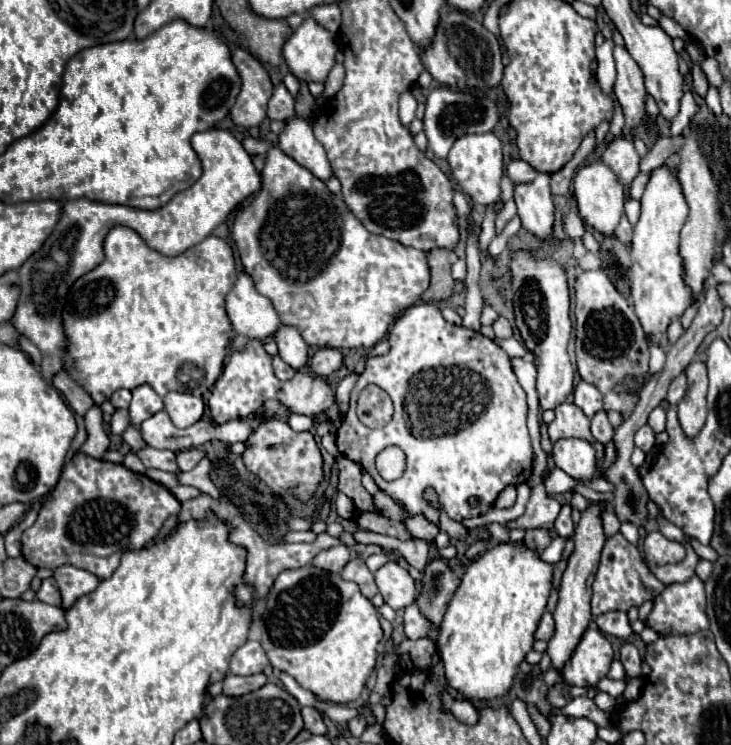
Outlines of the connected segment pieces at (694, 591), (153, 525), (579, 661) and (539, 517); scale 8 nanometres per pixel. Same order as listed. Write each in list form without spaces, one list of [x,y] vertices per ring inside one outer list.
[[[692,575],[686,583],[672,583],[654,599],[648,625],[658,633],[696,633],[708,629],[704,583]]]
[[[78,453],[64,467],[60,481],[54,487],[52,495],[46,497],[36,523],[24,531],[22,555],[34,567],[56,569],[60,565],[72,565],[90,571],[98,579],[108,579],[120,565],[120,557],[126,549],[146,547],[158,535],[162,523],[178,511],[180,501],[164,485],[148,479],[146,475],[134,473],[122,465]]]
[[[588,627],[572,657],[560,669],[560,675],[570,685],[592,685],[608,673],[612,659],[614,651],[610,641],[598,629]]]
[[[534,485],[530,489],[530,499],[526,503],[526,511],[522,517],[518,517],[516,521],[510,521],[508,523],[508,529],[514,529],[514,527],[522,527],[522,529],[536,529],[536,527],[548,527],[552,529],[552,537],[556,537],[554,533],[554,521],[560,513],[562,505],[546,495],[544,491],[544,485]]]

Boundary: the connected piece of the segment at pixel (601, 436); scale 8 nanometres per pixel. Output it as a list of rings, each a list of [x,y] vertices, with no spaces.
[[[598,411],[598,413],[590,419],[590,423],[592,423],[590,429],[592,429],[592,435],[594,435],[596,441],[608,443],[608,441],[614,437],[614,429],[612,429],[612,425],[608,423],[606,411]]]

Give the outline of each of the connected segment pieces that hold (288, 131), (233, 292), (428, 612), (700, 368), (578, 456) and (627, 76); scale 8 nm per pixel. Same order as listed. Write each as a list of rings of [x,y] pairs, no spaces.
[[[298,115],[286,119],[286,125],[278,135],[278,147],[288,157],[296,159],[296,163],[308,167],[308,171],[312,171],[318,179],[326,181],[332,175],[330,163],[326,159],[326,151],[322,143],[314,137],[312,125],[306,119]]]
[[[246,271],[238,273],[234,287],[226,295],[226,311],[234,331],[248,337],[262,339],[274,335],[280,327],[280,317],[270,299],[264,299],[264,295],[252,287],[252,279],[248,279]]]
[[[440,557],[432,559],[424,569],[422,579],[422,595],[418,599],[420,611],[434,623],[440,625],[444,607],[450,603],[460,579],[448,567],[448,563]]]
[[[692,361],[686,367],[686,379],[688,379],[688,391],[684,399],[676,405],[678,419],[688,437],[694,437],[708,415],[706,409],[706,389],[708,389],[708,377],[706,377],[706,365],[702,361]]]
[[[558,439],[552,445],[556,467],[574,479],[592,479],[596,471],[594,447],[584,439]]]
[[[616,45],[614,59],[616,59],[616,69],[618,69],[614,93],[626,117],[624,135],[630,135],[644,115],[644,99],[646,99],[644,75],[640,75],[640,67],[636,67],[636,61],[630,57],[626,47]]]

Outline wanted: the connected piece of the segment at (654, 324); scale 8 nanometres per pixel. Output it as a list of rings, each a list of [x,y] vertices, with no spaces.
[[[660,165],[650,173],[644,195],[640,199],[642,213],[638,223],[634,225],[634,237],[630,247],[632,267],[632,295],[636,315],[646,333],[654,335],[654,341],[664,347],[666,345],[666,327],[672,319],[678,319],[690,305],[690,289],[682,279],[682,259],[678,255],[678,235],[682,225],[688,219],[688,203],[684,199],[684,191],[680,191],[680,181],[676,179],[676,169],[668,165]]]

